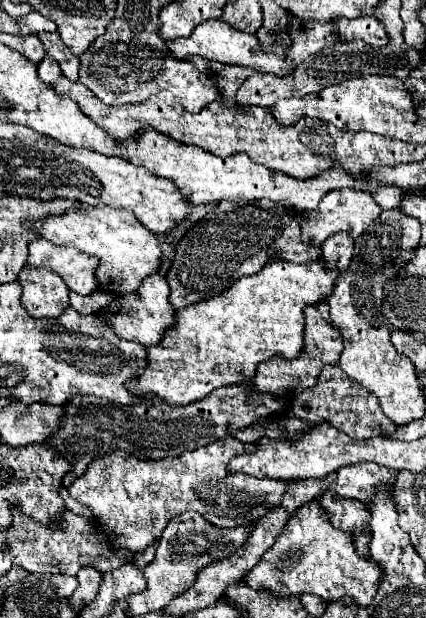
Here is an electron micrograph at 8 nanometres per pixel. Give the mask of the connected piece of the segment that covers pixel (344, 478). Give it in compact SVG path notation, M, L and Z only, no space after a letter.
M370 462L354 464L354 466L342 466L336 472L336 492L342 498L358 498L366 508L370 508L370 496L376 484L388 484L394 486L394 470L382 468Z

